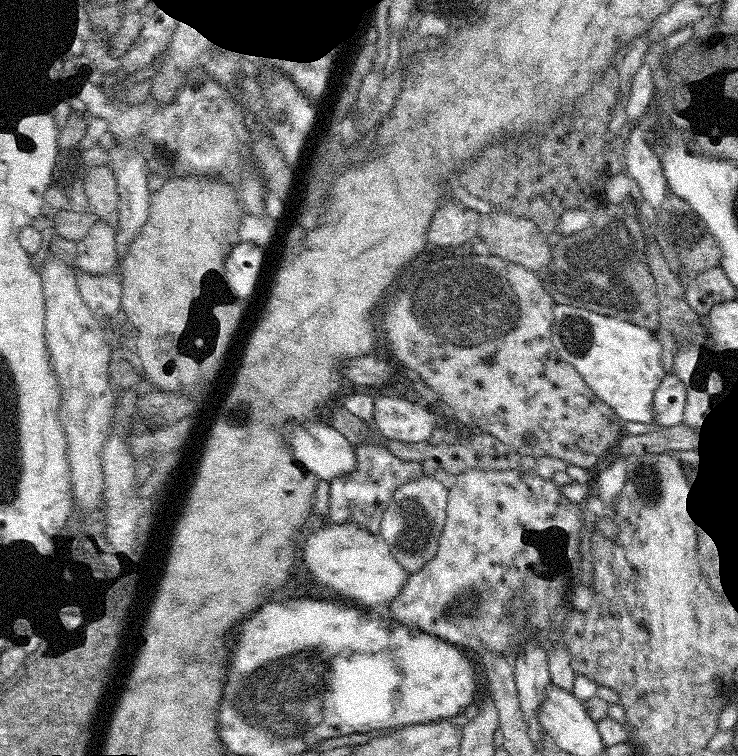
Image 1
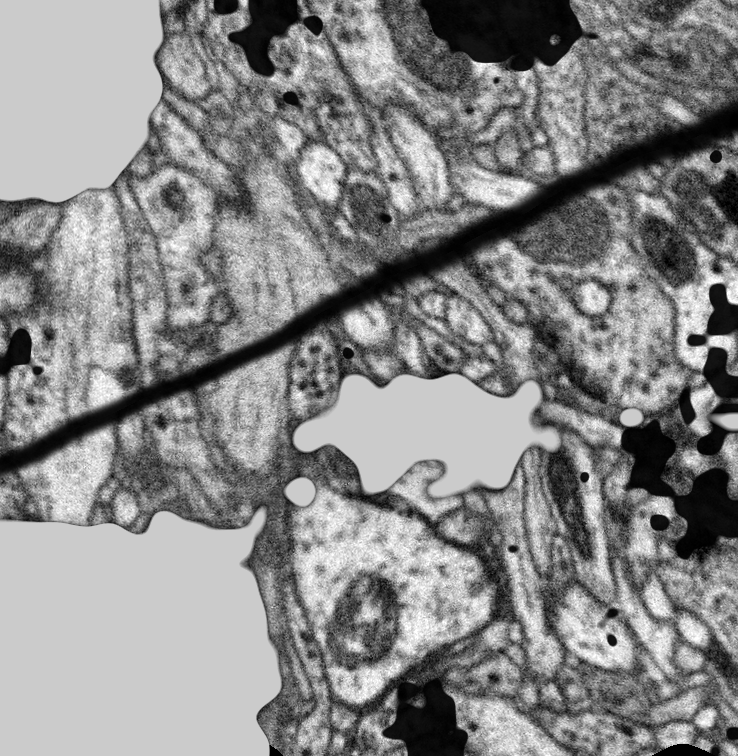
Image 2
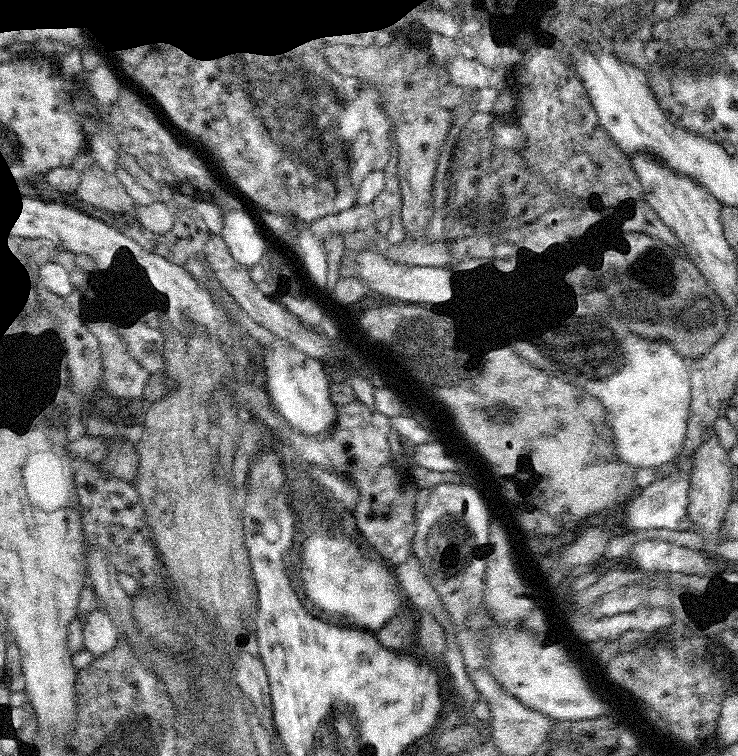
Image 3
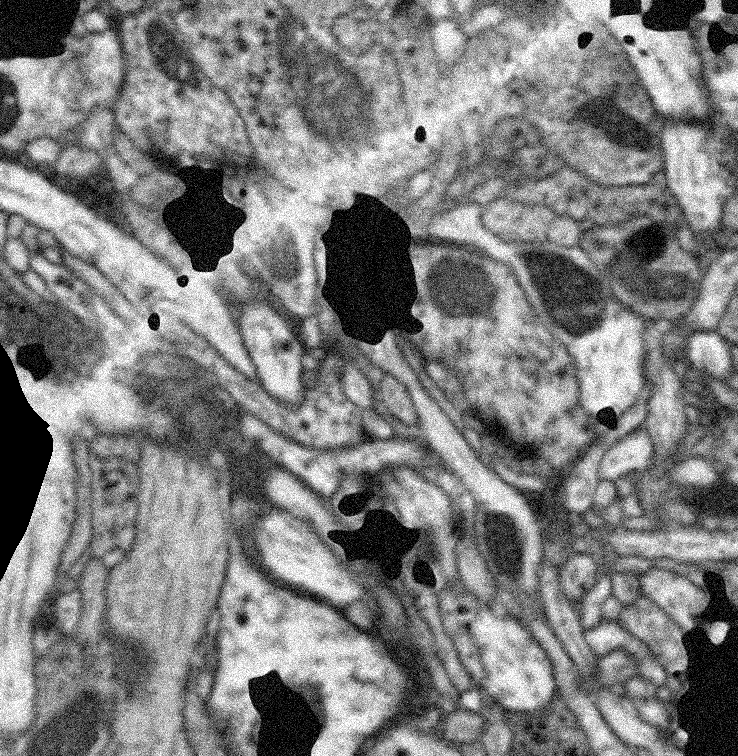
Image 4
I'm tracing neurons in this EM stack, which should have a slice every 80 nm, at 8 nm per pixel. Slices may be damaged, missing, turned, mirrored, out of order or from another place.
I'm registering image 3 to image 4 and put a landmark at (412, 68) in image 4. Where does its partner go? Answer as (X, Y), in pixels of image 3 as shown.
(411, 88)

